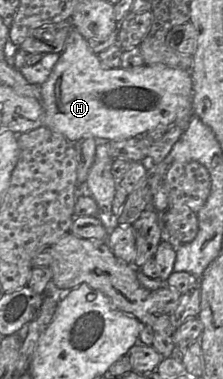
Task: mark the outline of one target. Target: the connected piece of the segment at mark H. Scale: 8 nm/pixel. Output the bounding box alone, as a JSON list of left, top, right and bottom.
[40,29,193,143]

